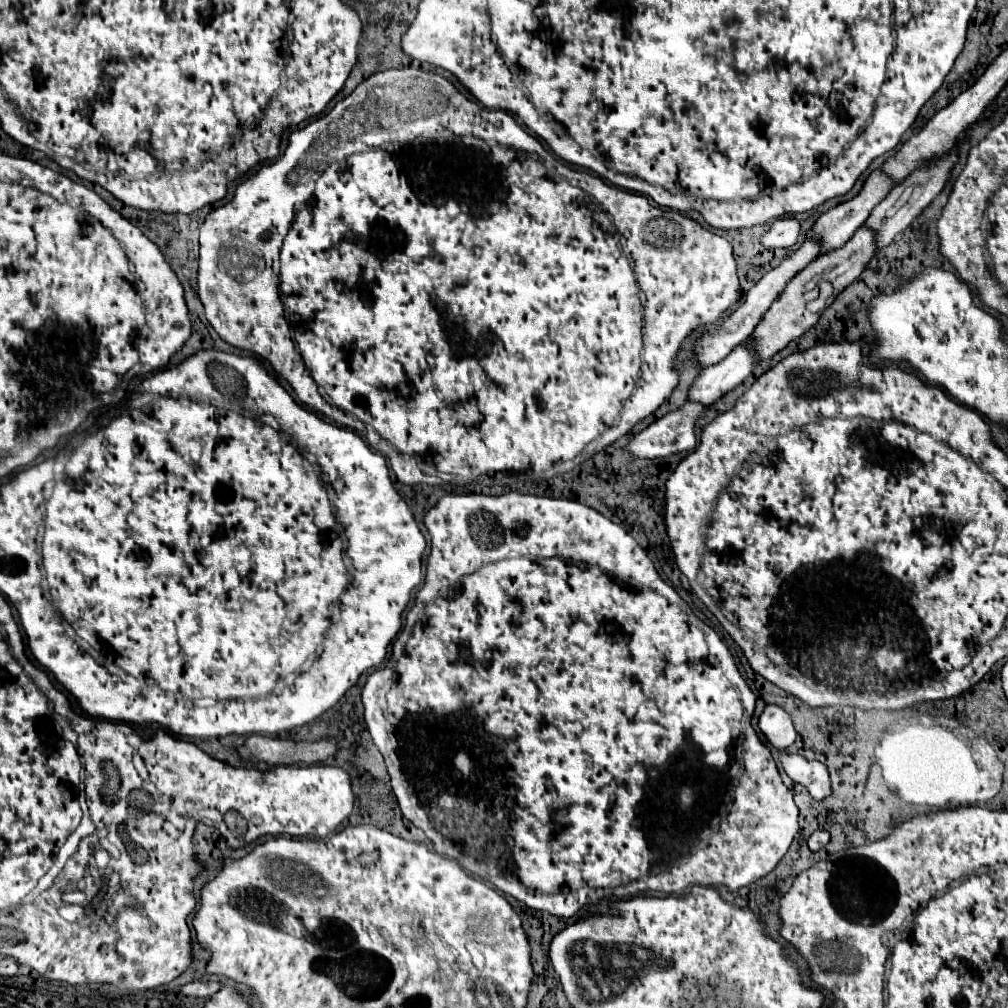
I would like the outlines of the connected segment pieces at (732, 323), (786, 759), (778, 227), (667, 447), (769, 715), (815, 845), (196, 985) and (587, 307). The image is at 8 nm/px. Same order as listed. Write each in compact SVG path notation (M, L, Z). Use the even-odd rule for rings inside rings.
M810 238L810 240L806 240L806 242L800 246L800 250L796 250L796 252L790 254L786 260L782 260L780 266L772 268L752 290L748 290L744 304L742 304L730 318L726 318L718 330L710 330L710 332L704 332L704 334L700 336L698 362L700 362L702 366L716 364L716 362L720 362L722 358L726 358L726 356L732 352L732 348L734 348L736 344L740 344L740 342L744 342L746 338L750 338L752 332L754 332L754 328L758 326L758 322L760 322L762 316L766 314L766 310L772 306L772 302L776 302L776 300L780 298L782 290L786 288L786 282L790 282L800 270L804 270L812 260L816 260L816 258L820 256L820 252L822 252L822 242L818 242L818 238Z
M784 753L781 757L786 774L802 784L814 800L826 800L832 796L832 786L830 786L830 774L828 766L818 762L818 760L807 760L800 754Z
M780 218L774 222L774 226L764 234L762 244L766 248L790 248L800 238L802 224L796 218Z
M686 402L682 404L678 410L664 414L662 418L658 418L656 422L652 422L646 430L642 430L640 434L636 434L630 442L628 442L628 452L638 456L638 458L660 458L660 456L670 456L676 452L688 452L694 450L696 446L696 422L700 418L704 418L704 414L708 412L708 406L700 404L700 402Z
M768 704L760 714L758 726L762 734L768 738L768 742L780 750L788 748L796 740L796 730L792 726L792 720L780 706Z
M816 830L816 832L808 838L808 848L810 848L812 852L818 852L818 850L822 850L828 842L830 842L830 834L828 834L826 830Z
M196 980L196 982L184 984L184 986L180 988L180 992L182 992L184 996L210 998L210 996L214 996L220 988L222 988L222 984L220 984L220 982L216 982L216 980Z
M410 66L372 74L328 114L316 118L302 130L294 130L280 158L262 164L258 172L236 188L234 198L228 204L206 216L199 231L197 294L204 304L208 322L224 342L268 360L272 368L290 382L302 405L346 428L354 428L374 452L388 456L390 466L402 484L442 485L445 482L452 484L454 480L454 485L462 481L462 485L486 484L490 487L510 482L512 474L518 480L526 478L528 472L542 474L548 470L548 477L569 472L618 438L626 436L646 416L654 414L678 386L680 372L676 360L682 342L698 330L716 324L724 312L738 302L740 282L732 244L726 238L706 230L700 222L678 210L658 208L640 194L620 190L597 175L558 162L544 150L538 138L528 134L508 112L486 110L478 102L466 98L446 76ZM398 138L414 140L406 142L406 146L402 143L394 145ZM312 172L318 176L314 180L314 202ZM582 182L590 182L590 194L582 190ZM624 250L632 256L634 270ZM640 290L646 296L644 308L640 302Z

